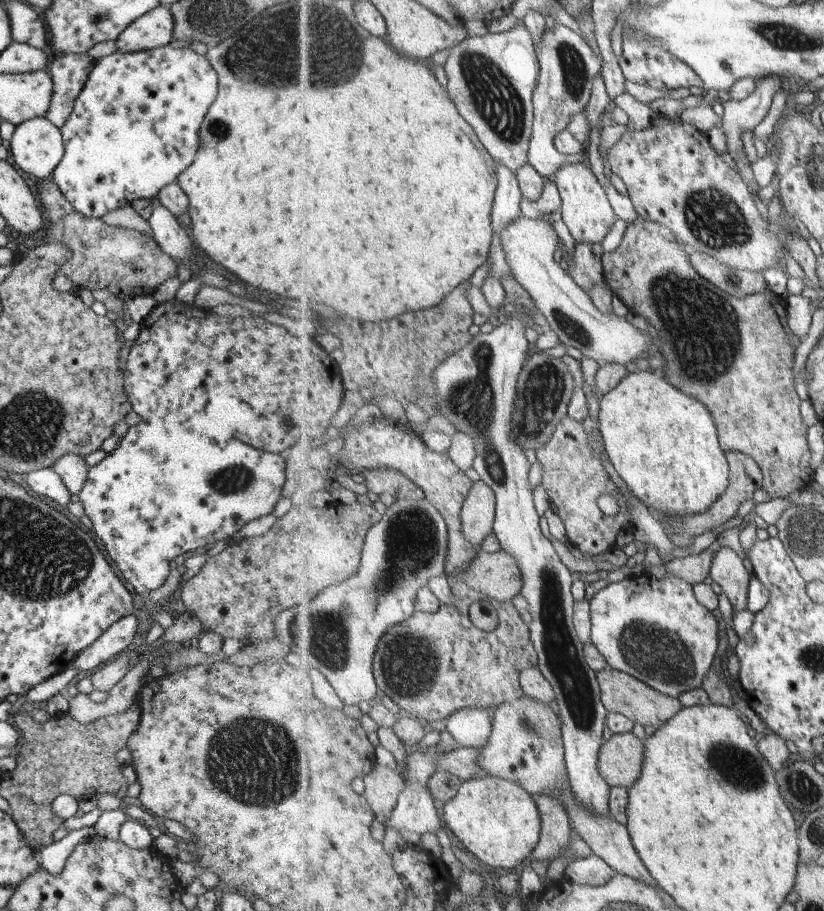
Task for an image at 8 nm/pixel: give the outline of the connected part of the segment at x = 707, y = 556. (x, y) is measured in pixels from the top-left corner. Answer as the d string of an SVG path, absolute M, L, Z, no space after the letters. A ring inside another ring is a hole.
M707 549L698 555L689 555L682 559L673 560L673 562L666 565L666 568L685 577L695 586L697 583L705 582L709 576L711 577L714 555L714 552Z

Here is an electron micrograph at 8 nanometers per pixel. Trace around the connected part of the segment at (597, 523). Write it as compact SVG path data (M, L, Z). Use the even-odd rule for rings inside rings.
M567 415L557 425L545 446L535 451L537 461L543 468L541 482L548 490L554 510L565 523L570 544L578 548L577 551L583 558L589 557L592 560L616 549L619 532L627 528L631 520L631 514L623 501L623 494L613 484L613 480L609 479L609 474L601 462L601 449L605 451L600 430L592 430L589 433L585 430L583 421ZM607 494L619 504L619 512L614 515L605 514L597 506L599 498Z

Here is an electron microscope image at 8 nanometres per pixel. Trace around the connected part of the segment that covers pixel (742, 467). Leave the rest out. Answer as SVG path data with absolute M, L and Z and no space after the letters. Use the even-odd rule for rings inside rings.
M726 451L726 457L730 464L730 483L728 489L709 509L698 515L656 515L656 513L653 513L657 519L660 520L662 525L664 525L666 530L669 532L674 531L675 533L686 531L695 537L704 532L711 532L711 530L715 530L717 526L721 526L721 524L725 524L727 520L731 520L731 518L737 514L737 508L739 508L745 500L751 500L751 498L753 498L753 492L755 492L757 488L764 486L764 472L754 458L751 458L747 453L741 451Z

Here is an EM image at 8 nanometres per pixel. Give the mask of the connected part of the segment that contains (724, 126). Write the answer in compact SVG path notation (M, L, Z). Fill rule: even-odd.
M767 77L757 80L757 82L756 92L751 94L749 98L742 101L731 99L730 101L724 102L725 111L721 124L721 129L725 132L727 138L727 152L733 158L737 170L740 172L743 180L750 186L751 192L755 194L755 197L757 196L756 190L759 190L759 186L757 185L757 180L755 180L755 174L753 174L753 170L751 170L751 162L749 162L747 154L745 154L745 142L741 141L741 136L743 136L744 132L755 130L755 128L765 120L765 116L767 116L769 110L771 110L773 96L781 91L781 80L779 80L778 77Z

